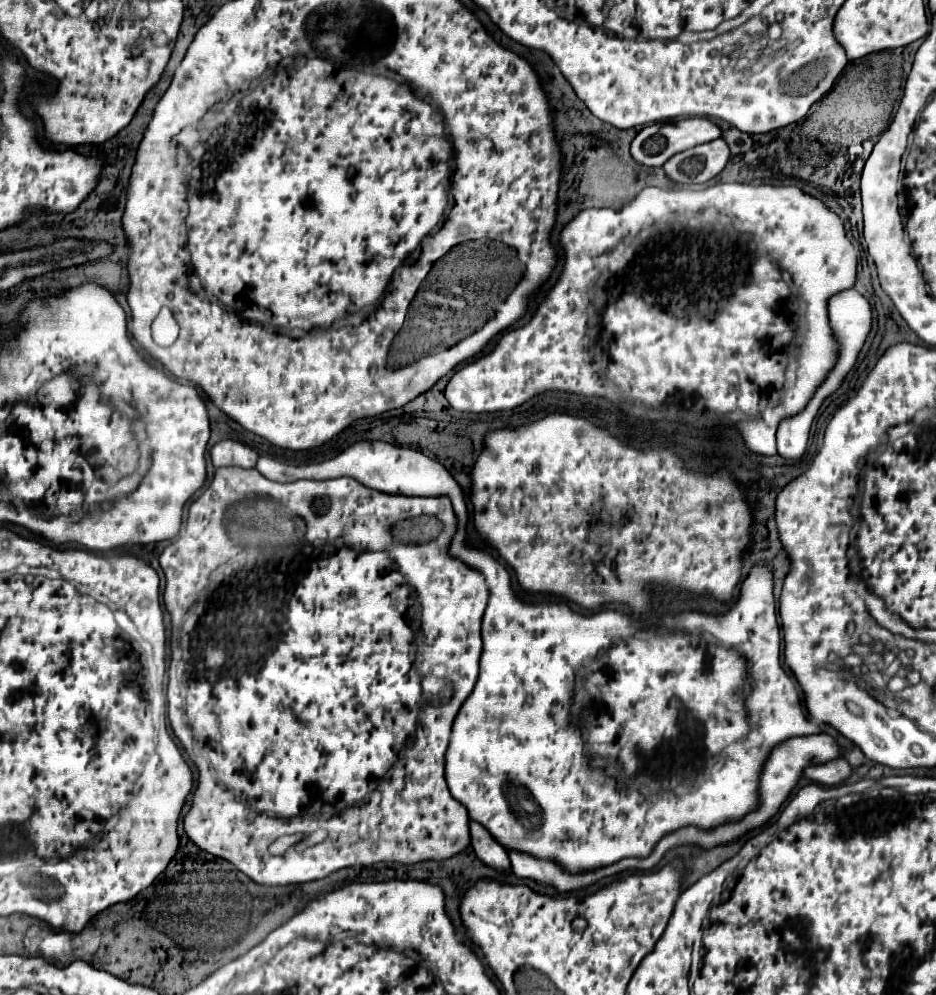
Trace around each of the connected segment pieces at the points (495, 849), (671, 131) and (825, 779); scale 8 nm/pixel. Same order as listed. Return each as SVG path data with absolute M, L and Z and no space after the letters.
M471 821L471 847L473 847L477 859L483 861L487 867L493 867L501 873L511 871L507 851L489 835L489 831L485 827L481 827L479 823L473 823L473 821Z
M693 117L693 119L679 119L677 123L653 123L643 127L637 137L631 143L631 155L635 161L639 161L641 165L647 167L661 167L669 157L673 157L675 153L681 153L685 149L691 149L695 145L701 143L709 143L713 139L721 137L721 129L705 119L705 117Z
M835 759L825 765L809 767L805 771L805 777L823 785L839 785L851 777L851 765L845 759Z

